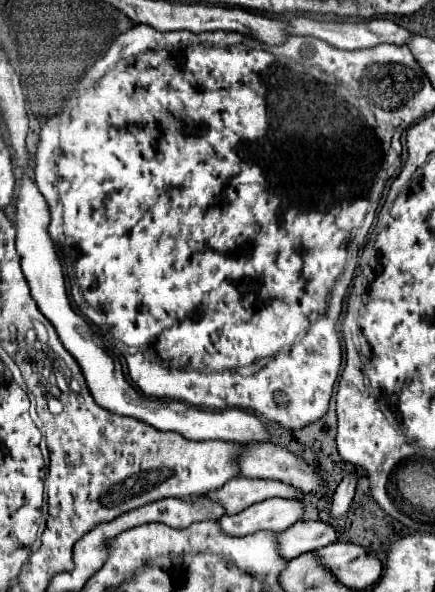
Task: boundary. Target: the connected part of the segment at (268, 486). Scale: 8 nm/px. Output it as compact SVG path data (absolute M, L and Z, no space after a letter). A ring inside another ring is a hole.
M233 478L229 480L223 490L217 490L215 494L209 494L209 498L221 502L227 506L227 514L235 514L245 510L247 506L253 506L257 502L263 502L267 498L293 498L299 500L303 498L301 490L295 490L295 486L287 486L285 482L275 482L275 480L251 480L251 478Z

